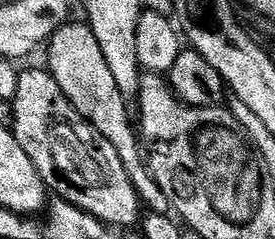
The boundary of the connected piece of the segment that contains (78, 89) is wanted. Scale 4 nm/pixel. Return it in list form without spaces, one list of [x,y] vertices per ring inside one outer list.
[[[68,21],[54,34],[45,47],[47,53],[46,69],[61,84],[61,92],[73,104],[86,122],[91,123],[96,134],[105,136],[113,148],[117,148],[117,156],[137,192],[140,203],[150,213],[170,215],[172,213],[169,200],[165,192],[151,179],[151,171],[147,168],[145,151],[141,140],[133,125],[133,116],[127,112],[128,99],[121,96],[121,88],[117,88],[117,80],[113,80],[113,72],[109,72],[109,64],[105,64],[105,52],[101,52],[101,44],[97,44],[97,36],[93,36],[90,26],[86,21]]]

